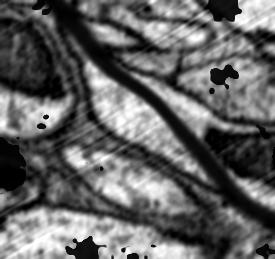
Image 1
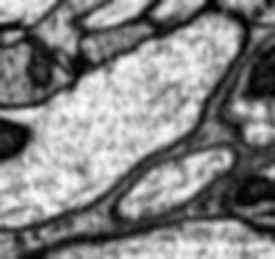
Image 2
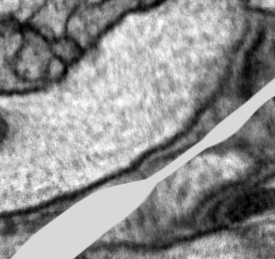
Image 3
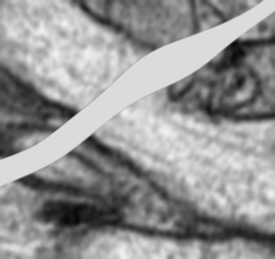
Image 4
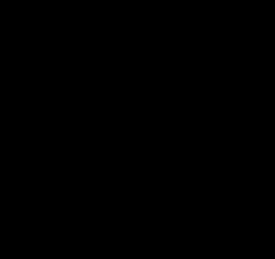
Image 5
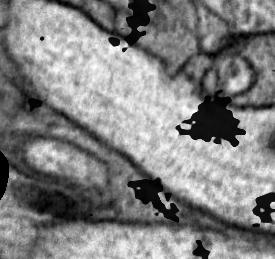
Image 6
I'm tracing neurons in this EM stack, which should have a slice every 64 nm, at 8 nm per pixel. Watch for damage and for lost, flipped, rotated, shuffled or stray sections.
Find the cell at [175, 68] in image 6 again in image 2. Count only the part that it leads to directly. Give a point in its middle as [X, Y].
[103, 46]

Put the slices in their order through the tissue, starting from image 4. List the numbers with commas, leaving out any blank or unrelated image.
4, 6, 3, 2, 1

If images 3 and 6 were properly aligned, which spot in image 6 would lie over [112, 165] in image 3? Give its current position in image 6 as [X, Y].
[158, 172]

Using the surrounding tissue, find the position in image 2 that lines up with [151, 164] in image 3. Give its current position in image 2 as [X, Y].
[153, 167]

